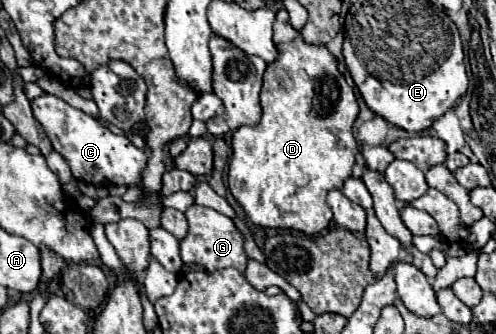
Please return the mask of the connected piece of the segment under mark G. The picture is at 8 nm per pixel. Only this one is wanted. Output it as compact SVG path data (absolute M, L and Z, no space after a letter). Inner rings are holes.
M193 204L185 210L185 216L189 220L189 234L185 240L181 240L181 260L187 264L199 264L207 272L215 272L221 268L237 268L245 270L247 266L247 254L243 250L243 236L235 228L233 220L225 214L205 208L199 204Z

